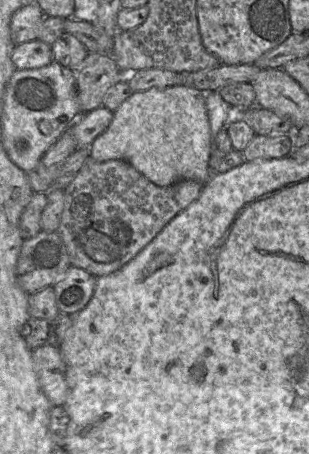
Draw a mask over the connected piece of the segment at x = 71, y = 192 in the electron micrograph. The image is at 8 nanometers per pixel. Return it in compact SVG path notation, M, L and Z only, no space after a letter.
M90 156L84 161L81 169L72 182L64 190L64 209L59 228L56 230L67 249L71 266L84 269L94 277L103 277L112 274L130 262L153 238L181 211L198 199L203 185L193 180L181 180L171 186L160 187L152 183L128 162L122 160L109 160L97 162Z

